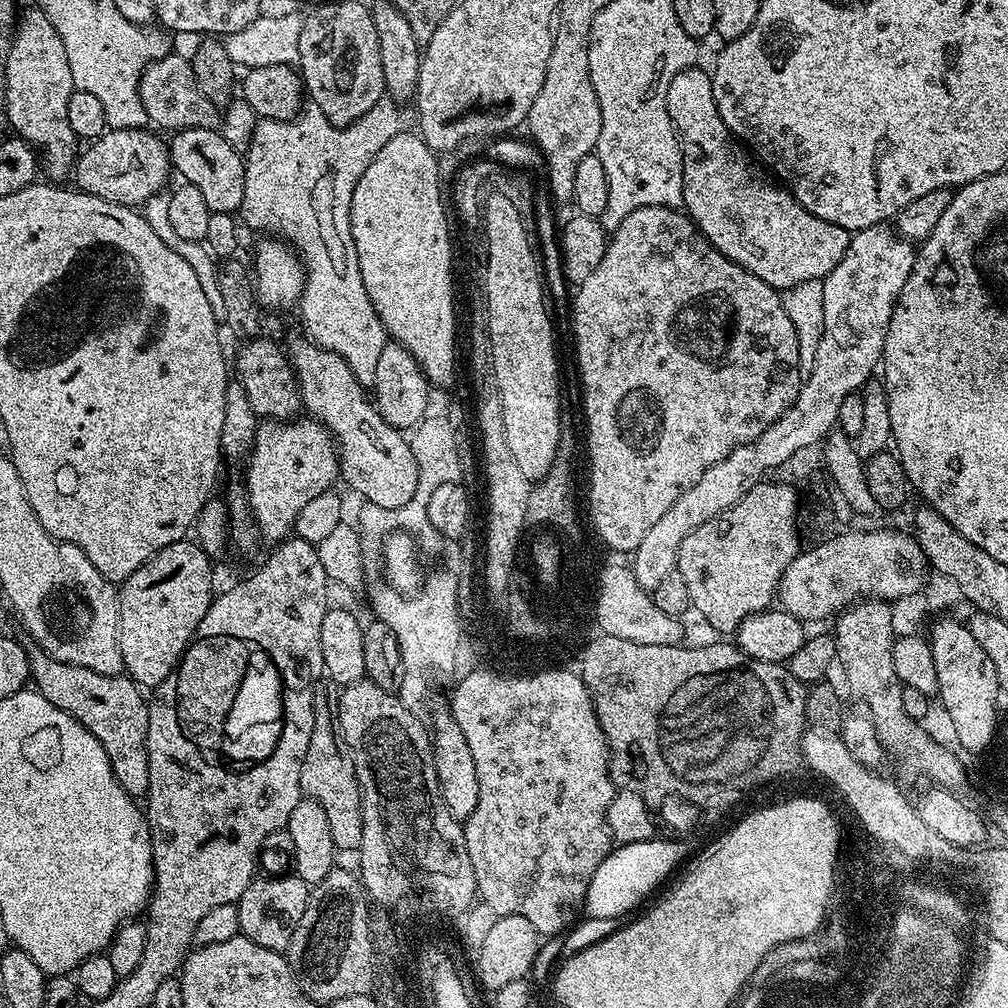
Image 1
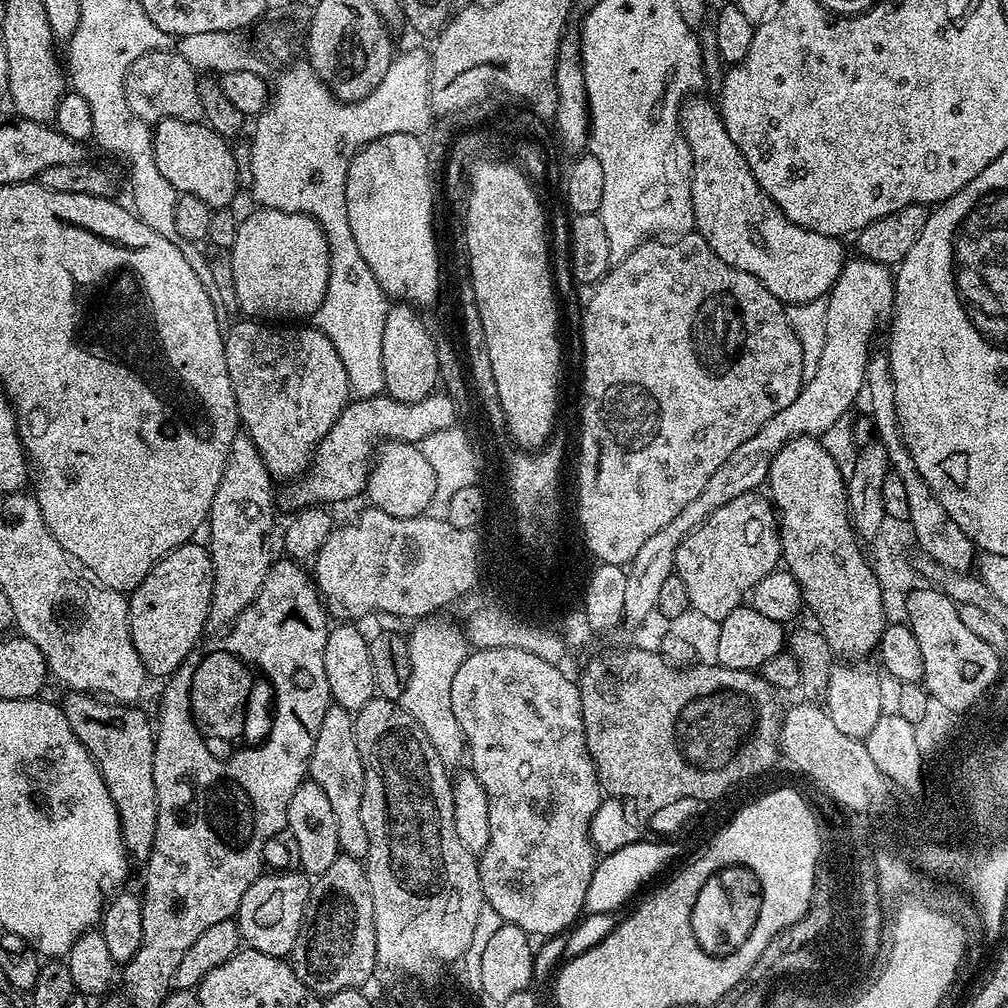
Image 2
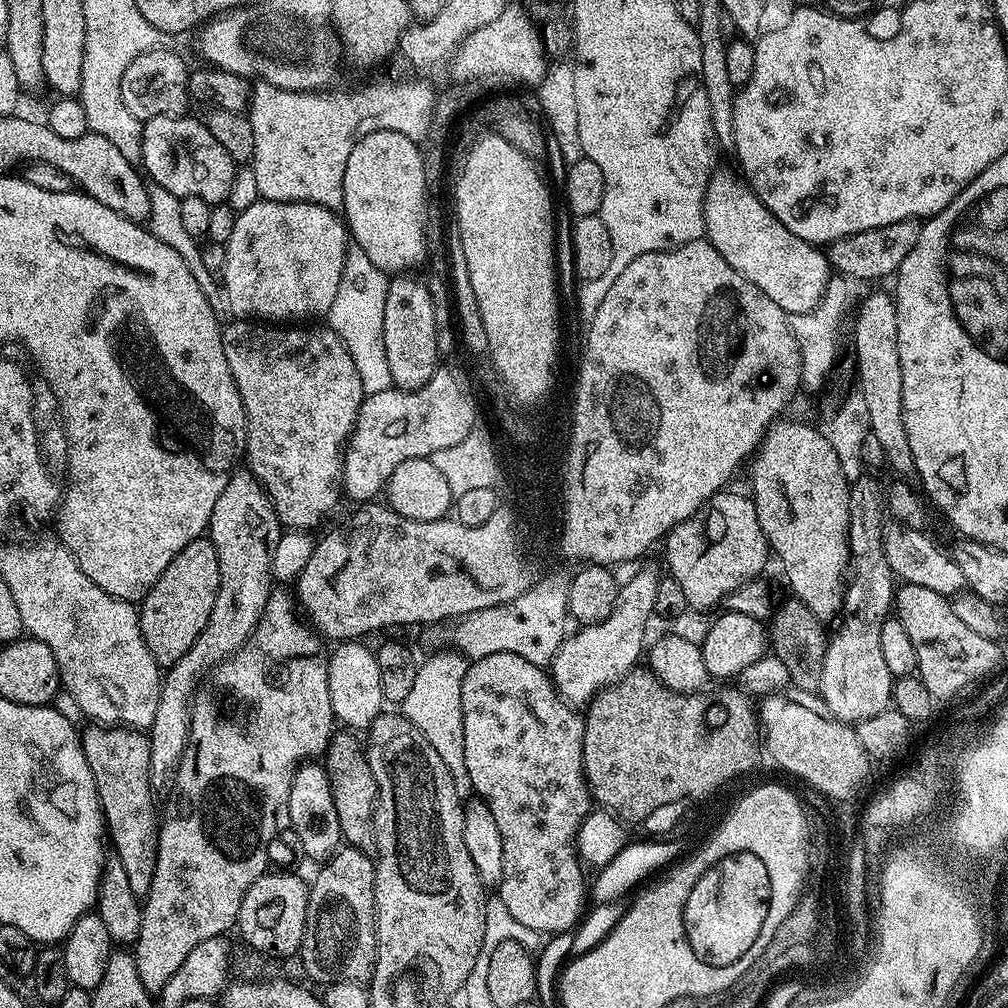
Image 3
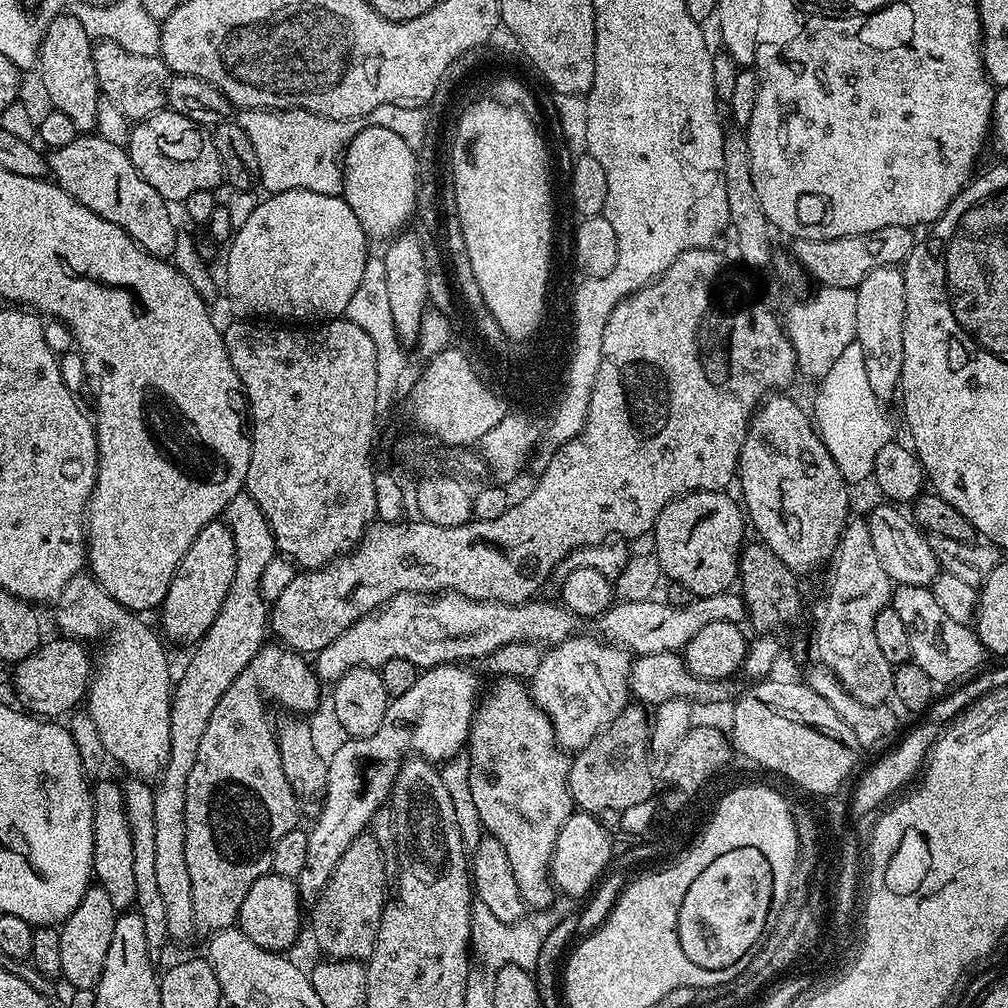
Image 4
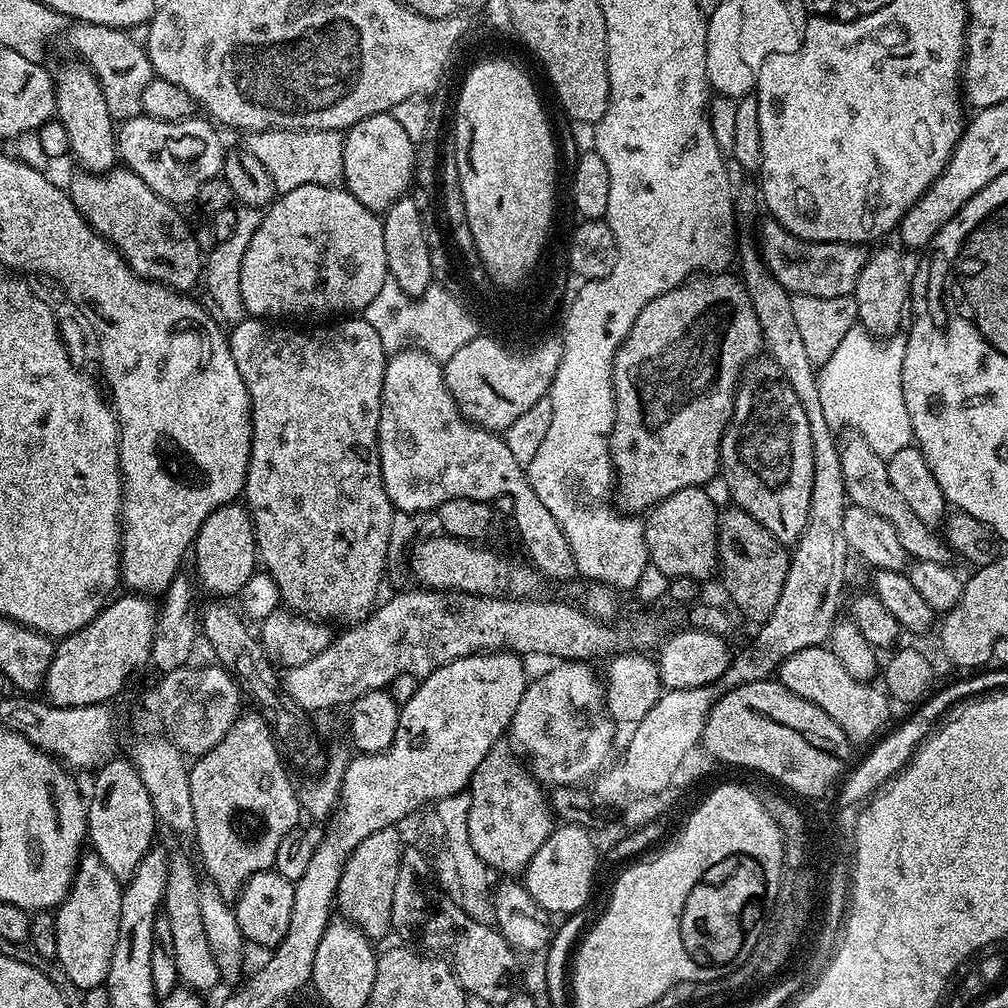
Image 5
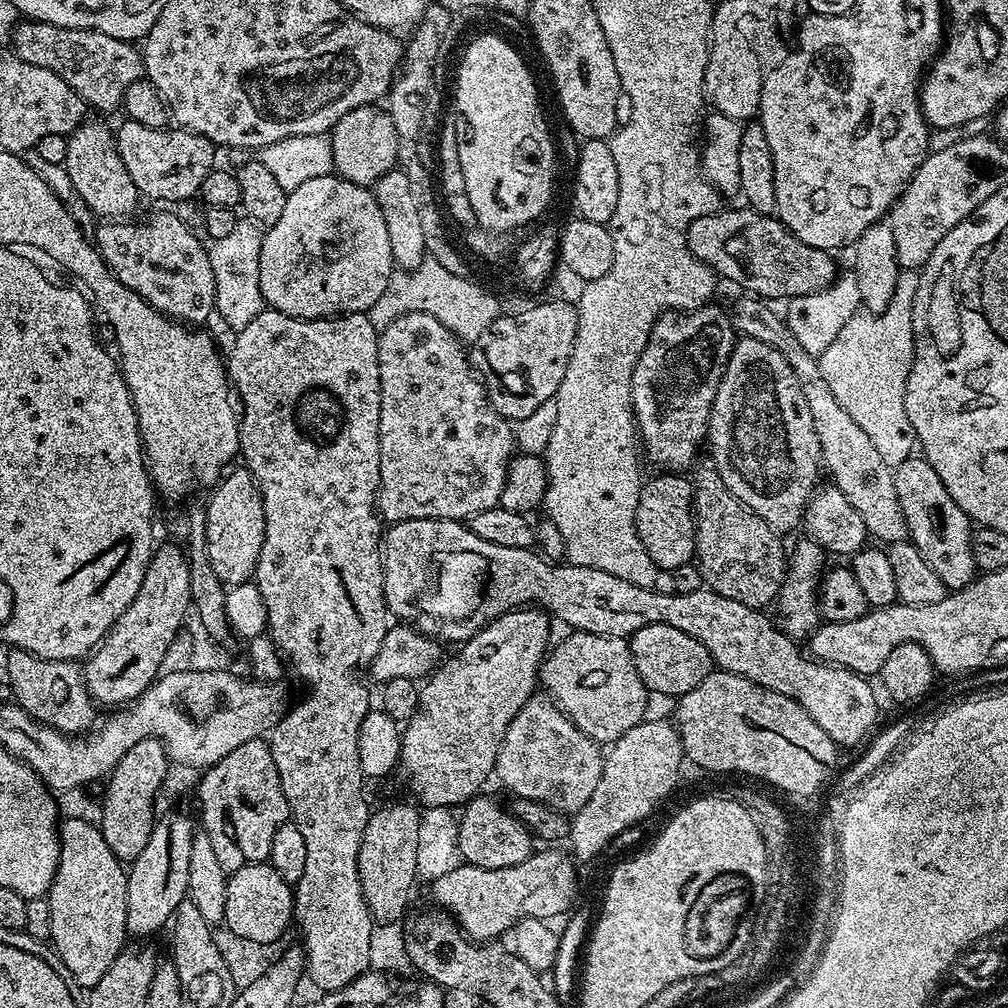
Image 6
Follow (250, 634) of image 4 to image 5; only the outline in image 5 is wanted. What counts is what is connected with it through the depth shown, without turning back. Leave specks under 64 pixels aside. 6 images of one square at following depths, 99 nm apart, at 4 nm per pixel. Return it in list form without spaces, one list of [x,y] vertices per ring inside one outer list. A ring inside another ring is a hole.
[[[171,853],[162,912],[170,922],[170,935],[174,938],[174,966],[178,966],[180,984],[195,992],[208,994],[215,984],[221,983],[221,979],[218,962],[214,962],[214,954],[210,954],[210,942],[206,942],[206,926],[202,926],[202,909],[198,899],[201,881],[196,880],[196,872],[198,876],[197,867],[195,870],[182,853]]]

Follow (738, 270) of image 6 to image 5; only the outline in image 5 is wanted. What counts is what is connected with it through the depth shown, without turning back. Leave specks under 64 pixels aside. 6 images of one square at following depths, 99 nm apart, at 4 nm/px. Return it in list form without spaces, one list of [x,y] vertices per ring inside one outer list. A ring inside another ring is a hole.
[[[765,219],[760,228],[758,249],[766,267],[789,293],[814,298],[842,298],[853,295],[858,274],[870,252],[859,244],[830,244],[826,240],[803,240],[787,232],[777,220]]]

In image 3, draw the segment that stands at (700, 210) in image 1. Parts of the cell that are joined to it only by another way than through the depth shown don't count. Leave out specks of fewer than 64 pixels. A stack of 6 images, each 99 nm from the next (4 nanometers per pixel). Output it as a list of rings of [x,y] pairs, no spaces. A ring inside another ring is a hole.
[[[713,175],[708,186],[708,196],[704,199],[706,239],[712,243],[714,250],[718,250],[718,254],[722,254],[722,258],[726,258],[726,262],[730,262],[730,266],[734,266],[734,270],[738,270],[738,274],[742,274],[742,278],[754,282],[754,286],[758,286],[766,298],[770,298],[777,306],[782,306],[782,310],[789,316],[814,310],[830,279],[827,255],[817,245],[798,238],[798,234],[790,234],[790,230],[786,230],[786,226],[782,226],[782,222],[778,222],[770,210],[766,210],[766,206],[752,193],[751,188],[743,185],[740,187],[732,177],[720,175]]]

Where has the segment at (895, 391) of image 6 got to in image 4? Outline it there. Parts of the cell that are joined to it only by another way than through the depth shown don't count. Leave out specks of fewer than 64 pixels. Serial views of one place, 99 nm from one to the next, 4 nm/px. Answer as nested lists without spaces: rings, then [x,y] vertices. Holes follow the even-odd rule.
[[[854,343],[846,346],[838,362],[815,385],[816,397],[812,400],[810,415],[820,434],[821,442],[830,450],[834,466],[842,474],[844,481],[856,486],[871,477],[874,470],[874,458],[882,446],[893,443],[892,420],[884,413],[885,405],[870,390],[870,381],[866,378],[866,362],[862,346]]]

